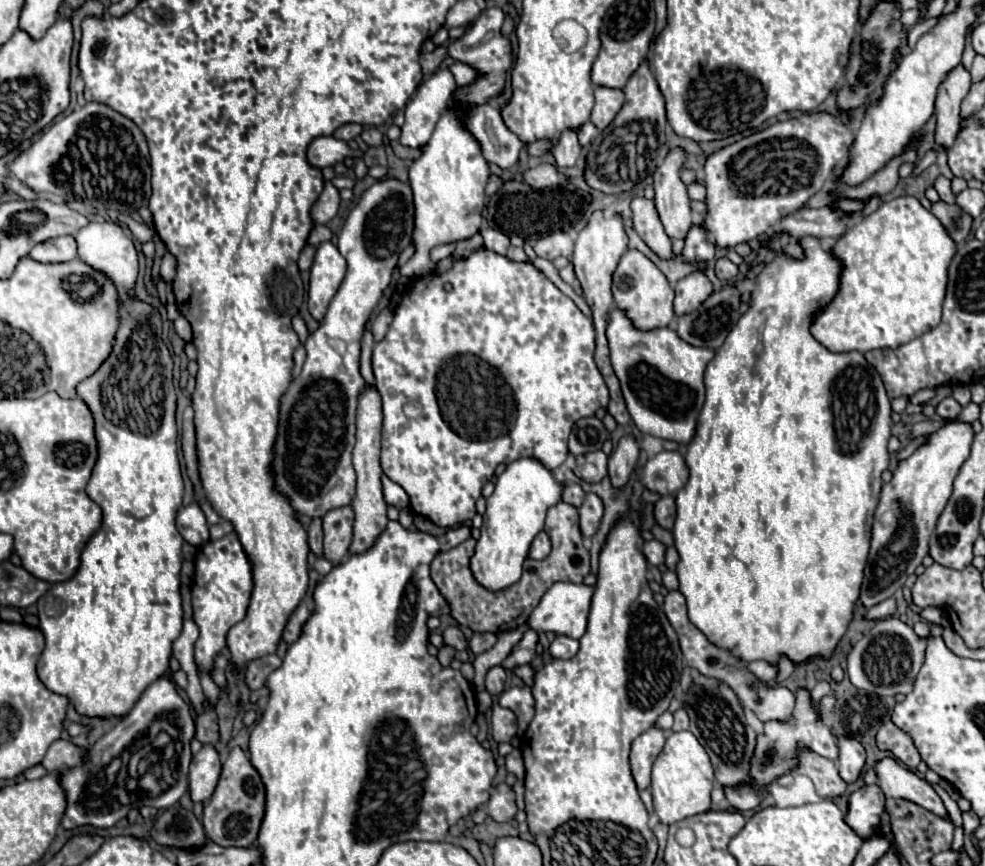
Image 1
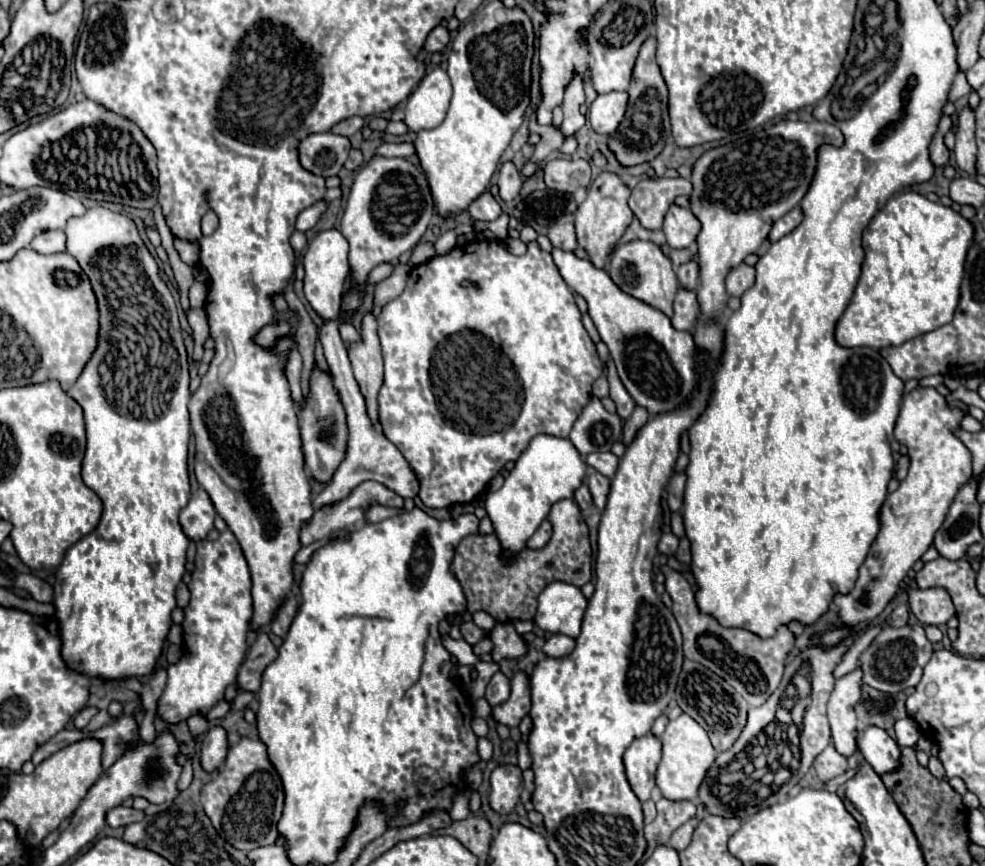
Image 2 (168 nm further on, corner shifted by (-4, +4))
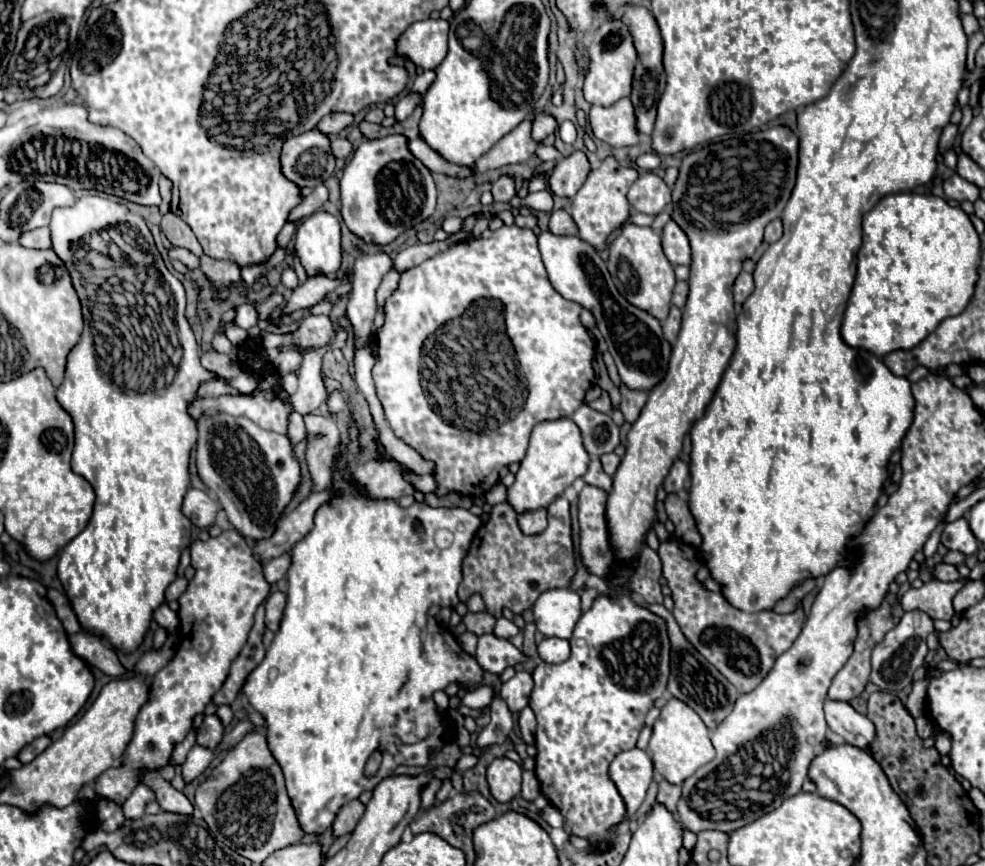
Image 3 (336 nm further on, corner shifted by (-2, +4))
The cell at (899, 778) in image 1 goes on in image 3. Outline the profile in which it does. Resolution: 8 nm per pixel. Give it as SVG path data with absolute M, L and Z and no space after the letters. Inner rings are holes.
M826 698L824 702L824 714L830 730L838 736L842 736L848 744L860 746L868 750L868 742L872 742L872 722L858 714L848 702Z

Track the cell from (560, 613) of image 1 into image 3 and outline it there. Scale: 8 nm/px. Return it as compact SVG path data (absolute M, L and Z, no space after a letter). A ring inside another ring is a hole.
M554 588L540 594L532 606L538 632L544 636L570 638L572 630L582 614L580 596L570 588Z

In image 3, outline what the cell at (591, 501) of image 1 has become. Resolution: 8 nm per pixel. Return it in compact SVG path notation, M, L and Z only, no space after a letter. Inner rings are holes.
M592 458L592 462L590 462L590 468L588 468L588 472L582 476L584 478L584 482L588 482L588 484L592 484L592 486L598 486L598 488L604 488L604 490L608 490L610 492L610 488L612 488L612 478L602 470L602 464L600 464L600 458Z

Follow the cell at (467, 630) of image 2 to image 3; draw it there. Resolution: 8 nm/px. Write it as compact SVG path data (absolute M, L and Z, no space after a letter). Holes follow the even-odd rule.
M484 610L484 612L468 612L464 616L466 630L474 632L476 636L482 636L482 634L492 632L494 630L494 622L496 622L496 618L488 610Z

